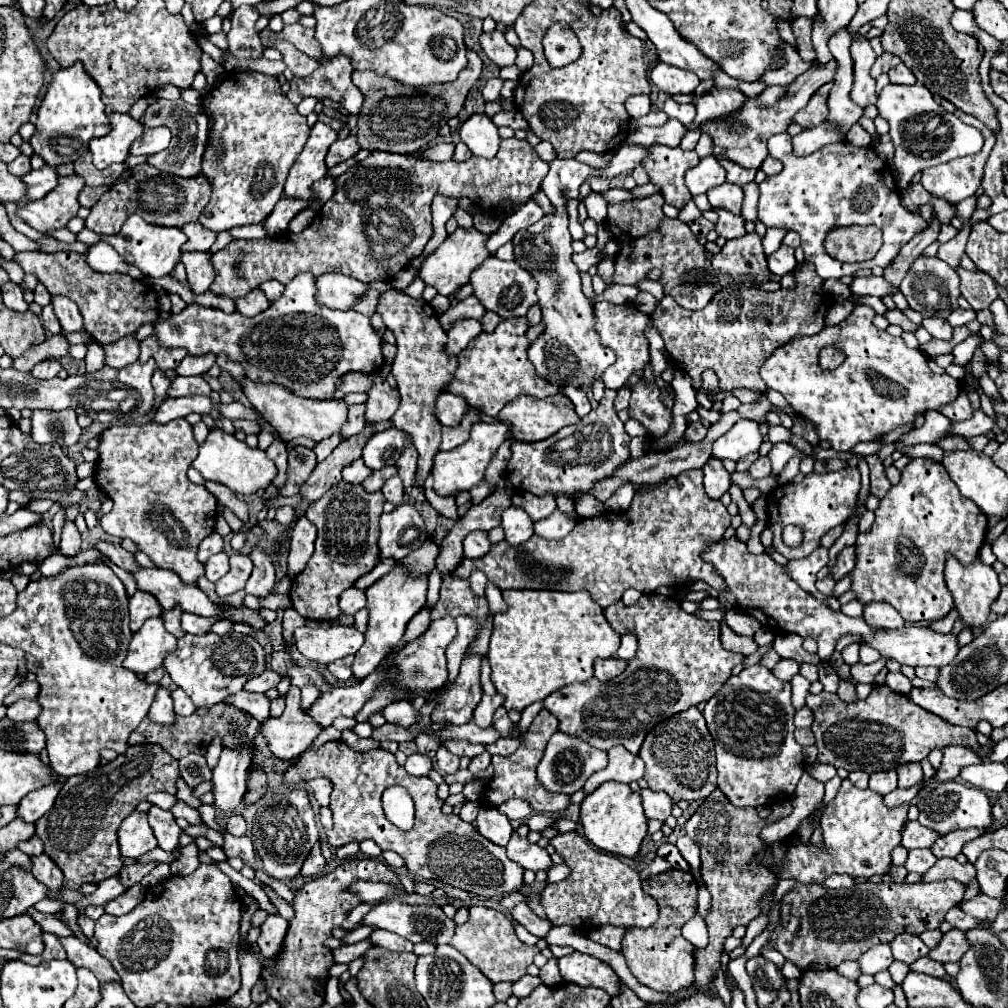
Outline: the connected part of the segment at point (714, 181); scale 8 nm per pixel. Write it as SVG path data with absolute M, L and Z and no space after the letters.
M707 156L707 158L701 158L701 162L695 168L687 170L685 184L693 196L707 194L709 188L725 182L725 174L727 172L717 164L715 156Z

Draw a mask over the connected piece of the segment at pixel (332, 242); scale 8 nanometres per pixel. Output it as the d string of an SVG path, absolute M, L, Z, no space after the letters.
M501 140L501 148L495 158L469 158L467 162L431 162L419 158L415 154L387 154L387 152L371 152L363 162L357 162L345 174L335 178L335 194L333 198L319 210L315 220L305 228L301 234L285 234L277 240L261 238L261 240L233 240L221 252L211 256L211 266L215 270L215 282L211 292L217 296L227 296L231 300L243 298L251 290L259 288L267 280L279 280L287 284L297 272L313 272L315 276L337 272L349 274L361 282L377 282L377 280L391 280L401 268L405 268L413 258L417 258L427 240L431 230L431 202L435 194L453 196L453 198L469 198L479 202L479 208L491 212L499 208L499 204L507 202L513 212L517 212L529 198L539 190L541 180L545 178L547 164L535 154L527 140Z

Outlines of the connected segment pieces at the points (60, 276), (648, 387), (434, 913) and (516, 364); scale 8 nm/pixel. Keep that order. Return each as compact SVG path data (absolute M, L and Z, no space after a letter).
M17 252L13 260L25 270L25 274L37 276L37 280L51 294L69 296L77 304L85 320L85 330L101 346L117 342L127 334L133 334L139 326L153 322L159 316L155 290L149 290L141 280L133 280L125 274L101 274L93 270L77 252Z
M637 382L631 388L629 400L629 416L647 426L651 438L659 438L667 432L671 422L671 410L667 410L659 400L657 384Z
M383 902L379 906L375 906L365 918L363 924L371 924L389 932L395 932L407 940L411 940L413 944L417 942L431 942L435 946L441 944L449 944L449 940L455 936L457 924L453 918L445 916L445 912L441 908L431 908L431 906L409 906L405 902Z
M507 318L503 320L491 334L489 332L481 332L473 342L469 342L469 346L459 354L459 368L453 376L453 384L449 384L447 392L453 392L453 394L461 394L465 396L465 400L469 402L469 406L473 408L481 408L483 414L487 416L497 416L499 410L513 402L517 396L533 396L533 398L547 398L547 396L553 396L559 392L559 386L555 384L549 384L547 380L541 380L535 372L533 372L533 366L531 362L527 360L527 348L529 348L529 342L525 338L525 332L527 332L529 324L525 318Z

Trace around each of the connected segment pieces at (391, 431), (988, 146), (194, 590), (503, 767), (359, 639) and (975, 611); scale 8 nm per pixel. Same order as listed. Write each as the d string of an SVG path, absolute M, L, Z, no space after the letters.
M391 426L383 432L377 432L363 448L363 462L367 468L371 470L379 470L379 468L385 468L385 466L391 466L399 460L399 456L403 454L405 446L411 444L413 438Z
M955 110L955 116L961 118L965 124L981 130L981 134L985 136L985 146L983 150L977 154L977 156L965 156L965 158L957 158L957 160L951 160L951 162L945 162L945 164L939 164L939 166L927 168L922 171L923 175L921 177L920 183L935 196L939 198L945 198L947 202L959 202L963 198L969 198L977 192L977 188L981 186L981 180L983 180L983 168L985 168L985 162L995 146L995 136L993 132L989 132L989 128L985 128L985 124L981 124L981 120L977 120L975 116L969 116L961 110Z
M153 566L153 568L139 568L139 570L133 572L133 578L135 578L135 582L137 582L137 588L143 590L143 592L153 594L165 610L169 610L169 608L173 608L175 604L179 604L185 612L193 612L193 614L199 614L199 616L223 616L223 618L229 618L229 620L233 620L233 622L247 622L247 624L251 624L253 628L263 628L263 626L265 626L265 620L259 616L257 610L253 612L253 610L247 610L245 606L243 606L243 608L223 606L223 604L217 606L217 604L213 604L213 602L205 596L205 592L203 592L199 586L187 586L187 584L183 584L181 578L179 578L175 572L171 572L171 570L163 570L163 568L157 568L157 566Z
M545 708L539 712L539 716L535 718L535 722L531 724L529 732L525 736L521 736L521 746L517 748L515 754L511 756L499 756L493 755L491 759L497 759L494 763L495 774L493 774L493 780L491 784L487 784L485 788L485 804L489 806L497 806L509 798L523 798L531 804L533 812L537 814L547 814L547 812L557 812L557 810L565 810L571 800L569 796L561 796L561 794L551 794L547 792L545 788L541 788L537 784L537 776L535 776L535 766L537 766L537 760L541 760L543 756L543 750L547 746L547 740L557 732L557 718L551 716Z
M301 626L295 628L293 636L299 652L319 664L331 664L339 658L351 656L363 644L363 634L357 628L347 626L331 626L327 630Z
M949 556L947 564L945 564L945 580L947 580L947 588L955 600L955 608L959 612L961 622L965 624L965 628L983 628L987 624L989 612L991 612L991 604L997 600L999 592L1001 592L1001 584L997 580L997 574L991 566L985 566L977 560L977 564L971 564L971 568L961 566L953 556Z

